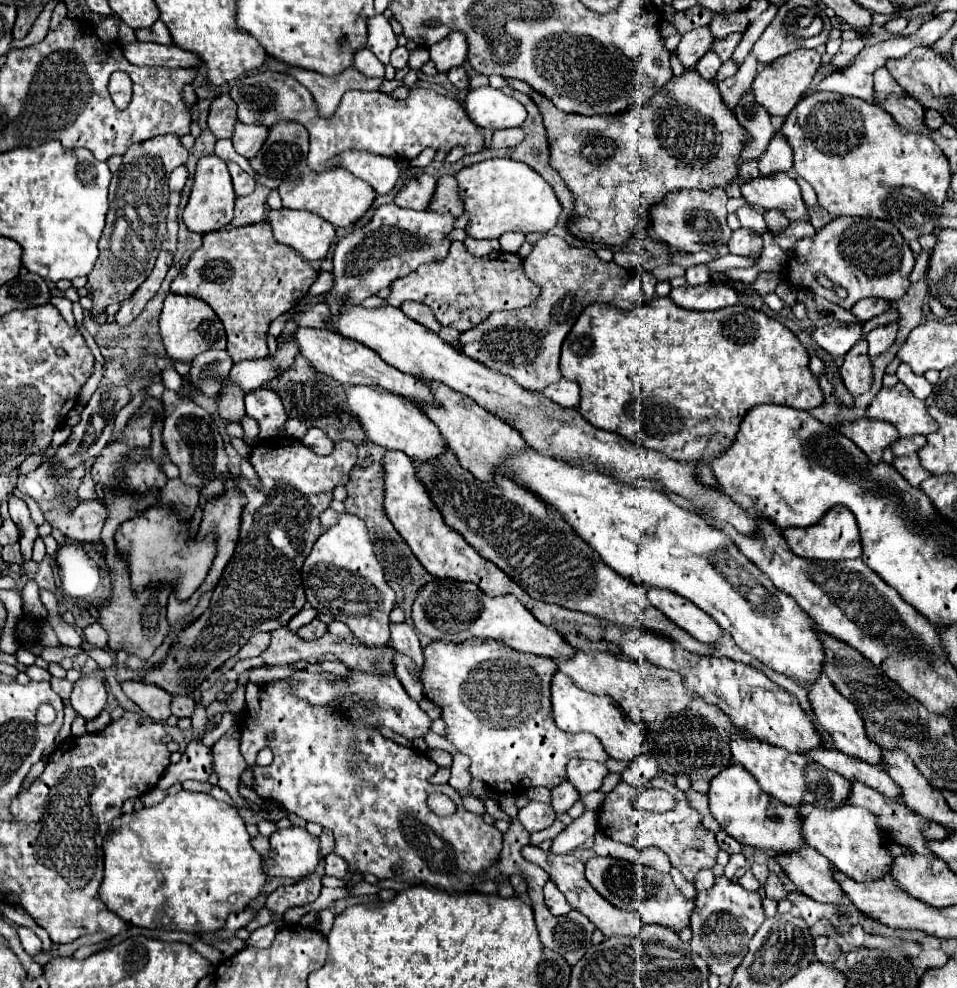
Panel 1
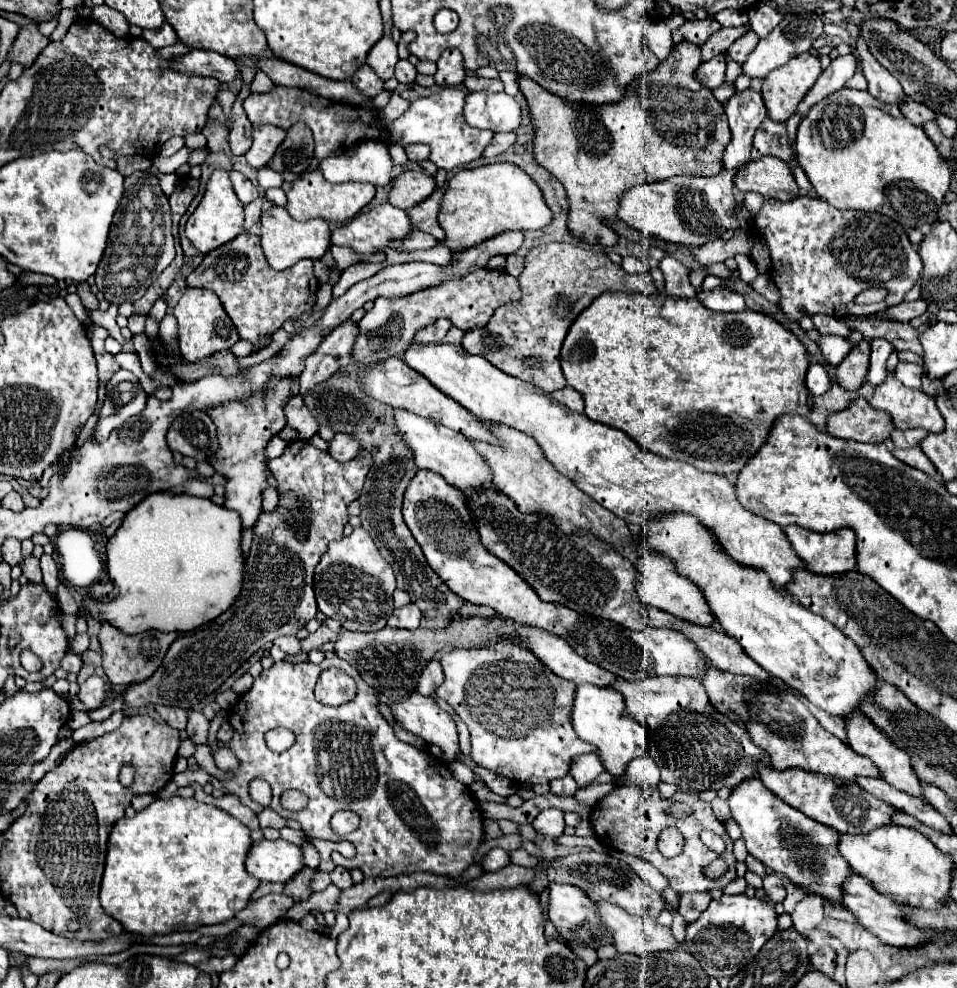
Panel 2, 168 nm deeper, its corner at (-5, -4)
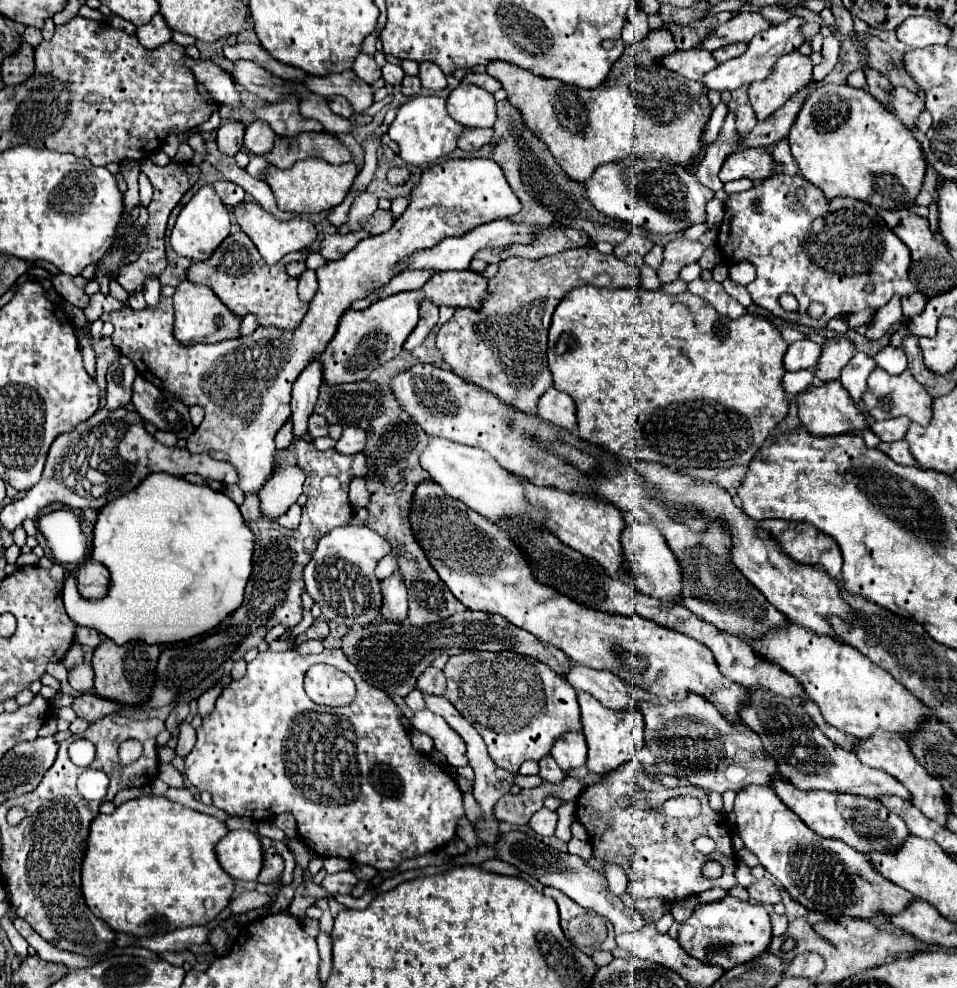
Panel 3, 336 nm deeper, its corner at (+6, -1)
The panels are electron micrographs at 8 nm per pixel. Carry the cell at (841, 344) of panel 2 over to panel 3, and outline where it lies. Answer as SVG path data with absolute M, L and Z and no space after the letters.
M800 340L788 346L788 352L784 354L784 368L788 372L798 370L814 370L818 364L818 354L822 354L822 346L812 340Z

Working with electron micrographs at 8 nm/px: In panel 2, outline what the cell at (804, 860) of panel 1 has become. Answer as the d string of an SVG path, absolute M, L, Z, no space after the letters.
M851 875L843 885L843 897L841 897L841 905L851 913L855 915L861 925L875 937L879 937L883 943L887 945L893 945L893 947L917 947L921 945L923 941L927 941L931 937L931 931L925 931L925 929L917 929L917 927L911 927L905 923L905 917L901 917L901 905L889 901L889 897L881 897L871 885L869 881L863 881L863 877L859 875Z

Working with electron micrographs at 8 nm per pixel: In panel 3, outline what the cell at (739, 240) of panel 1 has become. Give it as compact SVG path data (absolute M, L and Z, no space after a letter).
M678 236L676 240L664 246L664 262L658 268L658 278L662 282L674 282L680 278L680 270L692 262L696 262L704 252L700 242Z

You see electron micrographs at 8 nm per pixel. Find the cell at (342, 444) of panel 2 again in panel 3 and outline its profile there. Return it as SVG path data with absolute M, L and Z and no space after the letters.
M346 426L344 434L336 442L336 450L340 454L358 454L364 450L364 446L366 446L366 432L354 426Z

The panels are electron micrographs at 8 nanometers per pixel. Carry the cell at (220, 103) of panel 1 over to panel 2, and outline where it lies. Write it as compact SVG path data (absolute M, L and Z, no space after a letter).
M237 97L237 101L233 103L233 111L227 119L227 127L229 127L231 151L235 155L245 155L247 147L251 145L251 123L241 107L241 97Z

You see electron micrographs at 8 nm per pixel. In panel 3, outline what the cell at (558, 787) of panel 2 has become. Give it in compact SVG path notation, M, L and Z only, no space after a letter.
M548 754L548 756L544 756L538 764L540 764L540 772L538 772L538 776L540 776L542 780L558 784L558 782L562 782L562 780L566 778L566 774L558 768L558 764L554 762L554 758L552 758L550 754Z

